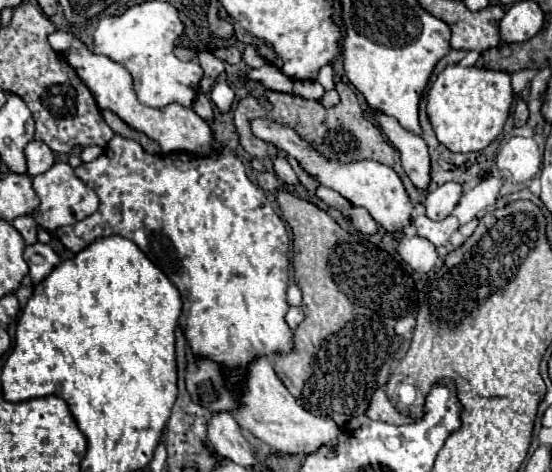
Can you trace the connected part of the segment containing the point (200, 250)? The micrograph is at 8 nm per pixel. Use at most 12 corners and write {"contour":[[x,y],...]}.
{"contour":[[114,135],[58,239],[134,241],[194,355],[292,349],[288,231],[236,155]]}

